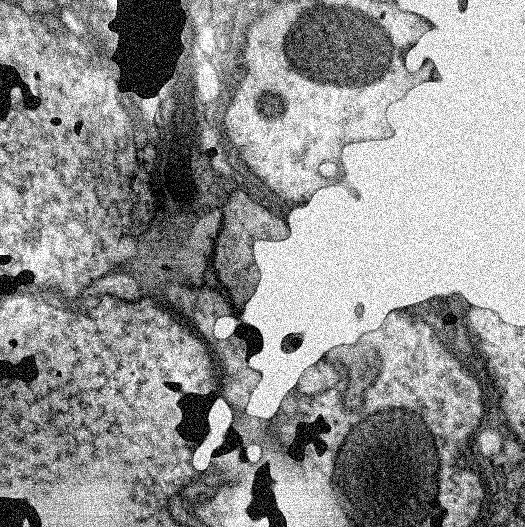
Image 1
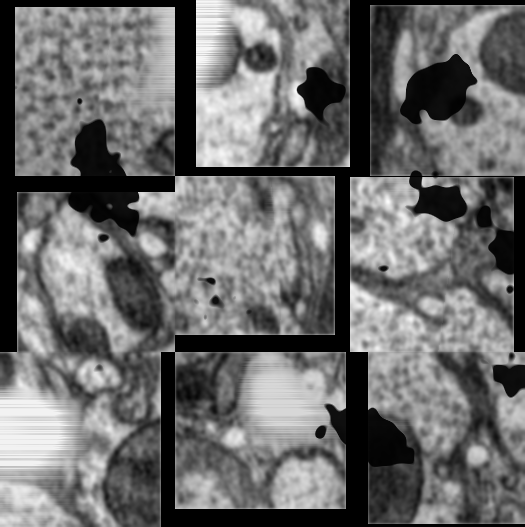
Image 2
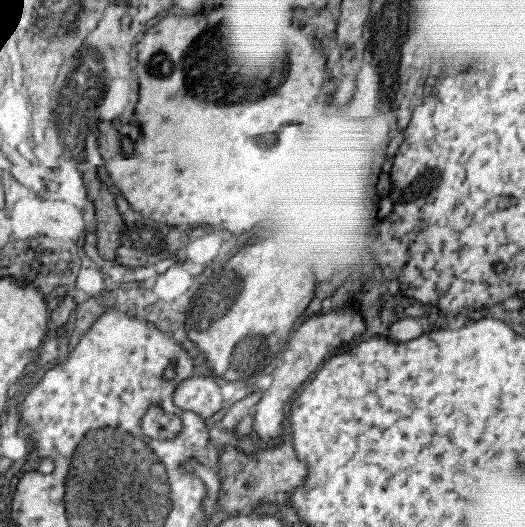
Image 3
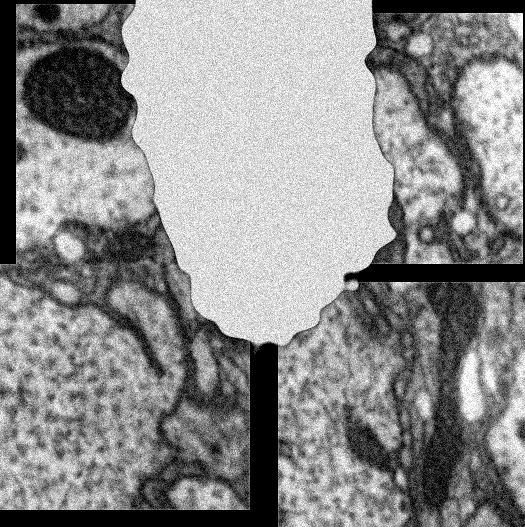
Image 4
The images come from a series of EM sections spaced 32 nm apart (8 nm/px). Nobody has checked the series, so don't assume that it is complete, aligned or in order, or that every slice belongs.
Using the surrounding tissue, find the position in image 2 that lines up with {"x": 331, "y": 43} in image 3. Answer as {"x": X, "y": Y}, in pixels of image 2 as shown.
{"x": 446, "y": 15}

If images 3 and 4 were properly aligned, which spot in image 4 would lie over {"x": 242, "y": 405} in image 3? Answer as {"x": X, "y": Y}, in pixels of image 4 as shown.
{"x": 235, "y": 372}

